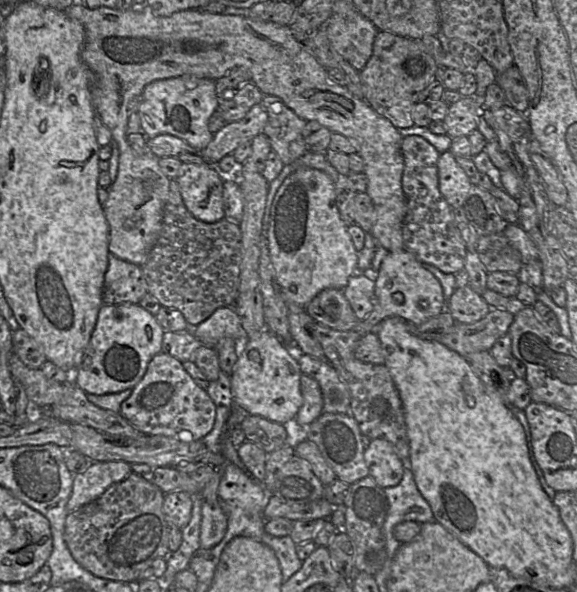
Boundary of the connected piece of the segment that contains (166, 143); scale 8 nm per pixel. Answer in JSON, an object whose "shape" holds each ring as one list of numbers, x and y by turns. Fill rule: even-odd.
{"shape":[[163,133,148,137,146,144,148,151,158,157,173,156,182,162,209,164,209,161,201,154,201,149,190,146,187,142,172,134]]}

